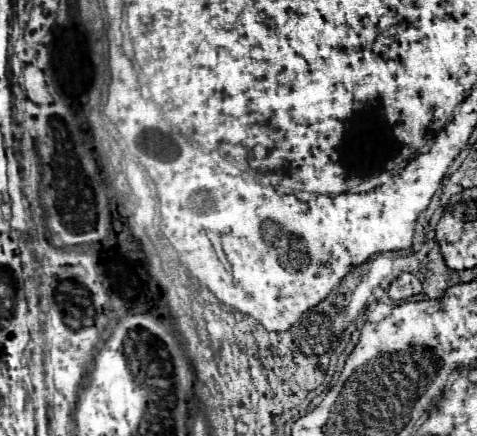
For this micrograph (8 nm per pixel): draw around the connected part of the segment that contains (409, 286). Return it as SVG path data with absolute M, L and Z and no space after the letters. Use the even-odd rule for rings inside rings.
M404 272L388 288L388 296L394 302L406 300L422 291L422 283L413 274Z

